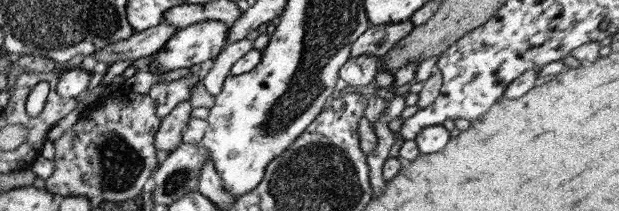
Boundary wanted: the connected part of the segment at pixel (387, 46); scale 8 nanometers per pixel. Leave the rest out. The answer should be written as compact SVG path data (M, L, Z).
M409 20L398 23L370 25L370 27L352 44L350 58L359 56L375 56L382 58L393 50L393 45L403 40L414 27Z

